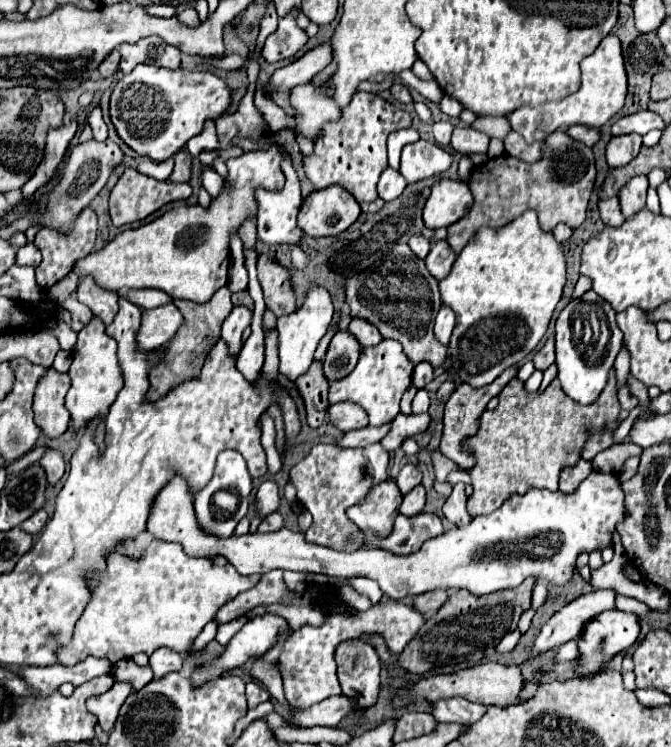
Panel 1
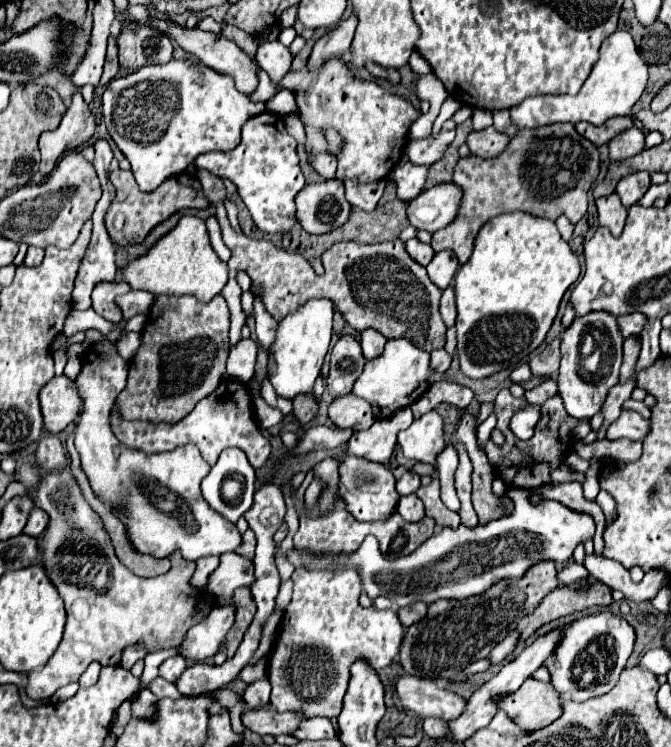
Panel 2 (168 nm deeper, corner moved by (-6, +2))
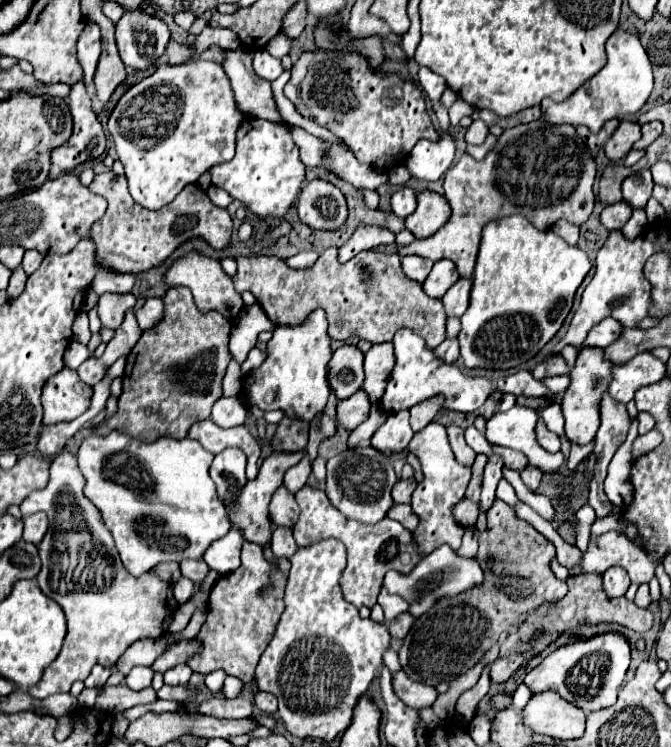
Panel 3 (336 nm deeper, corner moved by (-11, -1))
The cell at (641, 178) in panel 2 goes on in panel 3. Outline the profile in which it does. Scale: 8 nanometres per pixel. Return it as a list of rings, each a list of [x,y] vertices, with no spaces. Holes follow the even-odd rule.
[[[648,169],[634,173],[634,175],[626,177],[622,183],[624,201],[630,203],[634,209],[644,209],[648,199],[652,197],[652,187],[654,187],[654,181],[652,181],[652,175]]]

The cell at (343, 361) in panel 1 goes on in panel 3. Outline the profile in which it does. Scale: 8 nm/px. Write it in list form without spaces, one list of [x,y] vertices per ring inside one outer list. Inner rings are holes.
[[[344,345],[332,353],[328,363],[328,383],[338,399],[354,395],[364,383],[364,355],[354,345]]]

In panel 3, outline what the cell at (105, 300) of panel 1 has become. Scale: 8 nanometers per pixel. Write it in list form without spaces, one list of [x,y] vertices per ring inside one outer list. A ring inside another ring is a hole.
[[[104,293],[98,301],[98,317],[102,321],[102,327],[118,329],[124,321],[126,311],[130,311],[134,305],[136,305],[136,297],[132,293],[128,295]]]

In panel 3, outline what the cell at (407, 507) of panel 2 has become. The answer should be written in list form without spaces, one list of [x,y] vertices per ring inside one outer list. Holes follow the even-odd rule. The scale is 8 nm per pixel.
[[[392,505],[386,517],[402,523],[408,531],[414,531],[416,529],[416,523],[418,523],[416,515],[412,515],[412,507],[410,505]]]

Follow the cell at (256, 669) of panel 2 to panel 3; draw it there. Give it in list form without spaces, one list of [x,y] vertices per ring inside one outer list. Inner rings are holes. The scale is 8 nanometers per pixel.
[[[226,677],[226,679],[224,679],[224,685],[222,685],[222,693],[224,693],[224,697],[232,699],[232,697],[238,697],[238,695],[240,695],[242,687],[244,687],[244,685],[240,683],[240,679],[236,679],[236,677]]]

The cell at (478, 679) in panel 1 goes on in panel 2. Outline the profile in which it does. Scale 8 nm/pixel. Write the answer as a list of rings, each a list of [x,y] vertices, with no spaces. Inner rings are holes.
[[[529,676],[519,690],[499,696],[495,704],[523,730],[543,728],[543,724],[551,724],[551,720],[561,714],[559,694],[551,688],[551,684],[535,680],[533,676]]]

